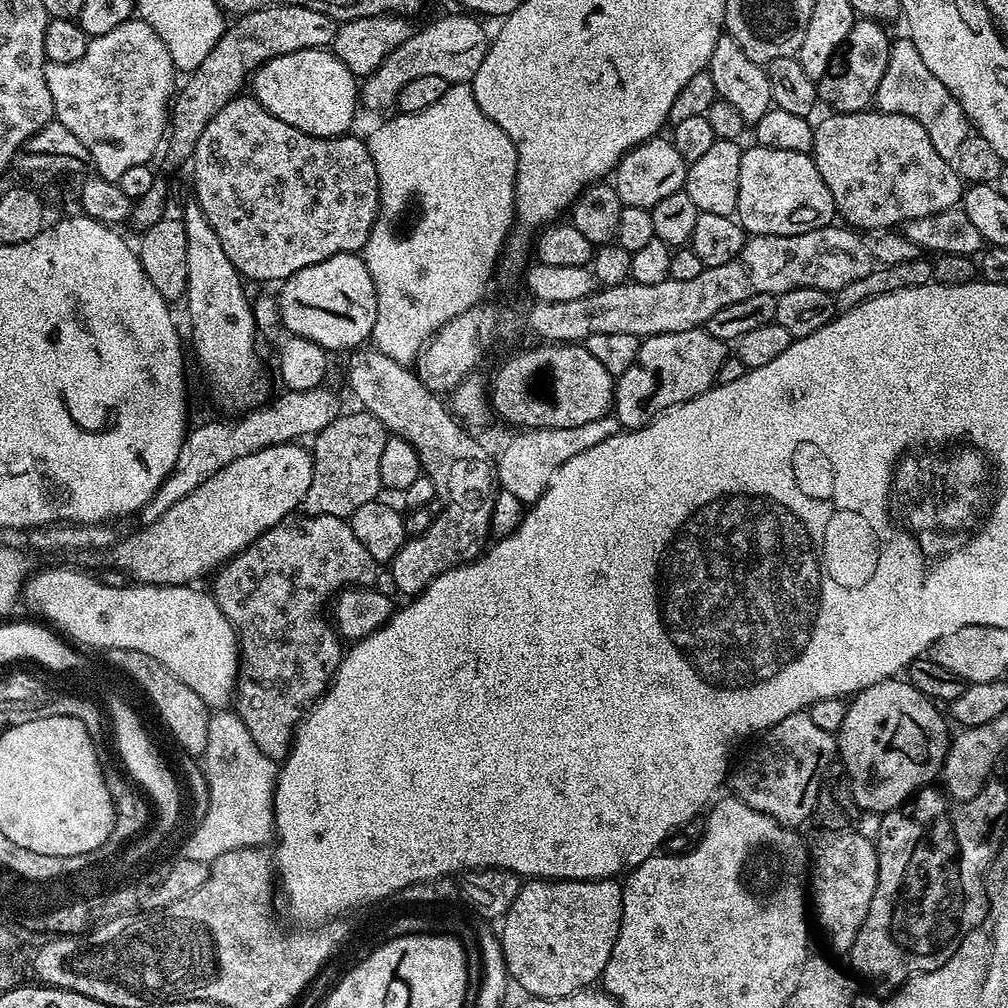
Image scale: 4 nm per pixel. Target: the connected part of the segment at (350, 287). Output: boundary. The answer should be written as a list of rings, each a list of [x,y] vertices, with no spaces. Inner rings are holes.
[[[334,254],[314,266],[295,272],[279,285],[280,323],[285,333],[310,338],[329,353],[339,348],[356,350],[372,335],[376,317],[376,291],[363,255]]]

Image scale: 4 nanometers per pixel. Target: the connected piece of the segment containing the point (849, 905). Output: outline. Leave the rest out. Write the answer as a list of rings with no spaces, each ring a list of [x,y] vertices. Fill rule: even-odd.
[[[853,830],[820,834],[816,845],[810,848],[810,920],[814,925],[814,936],[821,940],[832,952],[847,953],[854,938],[870,910],[870,898],[878,882],[878,858],[876,845],[871,839],[859,836]]]

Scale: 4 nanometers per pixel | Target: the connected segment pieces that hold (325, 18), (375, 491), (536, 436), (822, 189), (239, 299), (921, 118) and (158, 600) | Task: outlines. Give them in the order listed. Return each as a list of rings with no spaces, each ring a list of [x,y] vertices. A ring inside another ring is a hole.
[[[278,2],[274,7],[259,8],[258,11],[243,13],[237,20],[225,29],[222,38],[215,44],[214,49],[206,56],[201,66],[187,75],[187,80],[177,91],[170,106],[168,131],[164,140],[164,155],[167,162],[172,166],[184,165],[191,161],[196,150],[198,138],[202,136],[206,125],[213,120],[218,111],[235,99],[243,91],[247,78],[253,75],[257,68],[274,57],[286,53],[297,52],[298,49],[310,49],[318,47],[329,47],[335,36],[336,24],[331,16],[325,12],[314,11],[306,4],[284,4]]]
[[[355,410],[347,416],[341,414],[334,422],[327,424],[321,432],[316,433],[310,444],[312,454],[312,477],[310,478],[310,490],[306,490],[302,508],[310,516],[342,516],[351,517],[358,506],[366,506],[366,502],[377,499],[381,495],[379,463],[382,462],[382,446],[386,446],[390,435],[388,429],[378,422],[369,412]]]
[[[609,414],[602,418],[594,418],[594,422],[586,422],[583,426],[521,431],[514,436],[511,447],[503,451],[501,456],[495,457],[494,475],[503,491],[514,494],[514,498],[518,498],[526,506],[531,506],[544,493],[558,466],[570,462],[574,454],[582,454],[582,450],[590,450],[590,446],[606,442],[606,438],[616,436],[621,430],[615,415]]]
[[[759,146],[745,147],[740,153],[738,166],[738,202],[735,219],[745,233],[752,236],[789,236],[802,234],[806,230],[827,228],[837,219],[837,210],[830,190],[822,180],[813,157],[807,152],[794,150],[774,150]]]
[[[189,202],[182,213],[186,230],[186,274],[188,275],[188,320],[192,323],[192,344],[196,347],[196,360],[208,375],[212,396],[220,408],[233,408],[236,414],[268,403],[268,376],[260,365],[260,352],[256,349],[256,314],[253,301],[244,293],[246,287],[236,267],[226,258],[214,226],[206,222],[200,205]]]
[[[903,39],[897,44],[895,41],[888,49],[888,65],[876,91],[875,107],[879,111],[905,115],[920,122],[938,154],[946,160],[955,161],[958,146],[970,134],[968,115],[962,110],[954,94],[950,94],[950,90],[946,90],[946,86],[942,86],[942,82],[938,82],[934,74],[930,74],[926,62],[922,62],[922,54],[918,54],[911,39]]]
[[[71,567],[37,571],[24,586],[23,603],[41,612],[49,620],[44,619],[49,625],[55,626],[65,637],[73,636],[80,644],[103,650],[129,648],[150,654],[150,658],[162,662],[174,678],[186,682],[186,686],[190,686],[209,709],[224,710],[233,703],[236,674],[240,671],[236,631],[211,594],[199,592],[196,586],[182,584],[136,584],[128,586],[132,588],[115,588],[112,584],[96,584],[92,574],[79,567]]]

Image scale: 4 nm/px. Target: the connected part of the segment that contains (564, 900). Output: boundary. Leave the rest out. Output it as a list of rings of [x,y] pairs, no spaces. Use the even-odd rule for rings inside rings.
[[[529,879],[527,882],[521,883],[520,892],[514,898],[514,902],[503,913],[502,925],[504,929],[499,929],[498,939],[500,949],[504,951],[504,966],[508,969],[508,975],[513,981],[516,980],[525,988],[527,995],[532,998],[542,1000],[557,1000],[563,996],[569,996],[575,992],[587,989],[589,986],[601,979],[604,975],[604,967],[606,962],[610,962],[610,950],[614,950],[614,942],[618,938],[618,930],[620,929],[620,919],[622,918],[622,887],[615,879],[607,880],[538,880]]]

